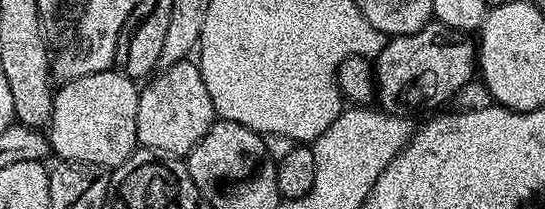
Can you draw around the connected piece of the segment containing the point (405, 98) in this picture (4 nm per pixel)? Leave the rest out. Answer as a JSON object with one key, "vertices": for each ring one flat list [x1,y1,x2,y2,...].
{"vertices":[[432,22,430,24,426,24,424,28,421,30,417,30,413,34,405,34,404,36,393,36,388,39,386,46,384,46,381,51,379,51,378,56,374,57,373,60,373,69,374,69,374,81,375,81,375,92,377,93,377,104,380,109,384,112,390,112,395,114,412,114,411,112,415,112,418,108,435,108,431,110,439,110,444,107,443,104,448,100,448,102,454,101,455,95,462,88,469,83,469,81,476,75,477,72,477,48,474,43,471,44,466,35,460,34,456,29,446,28,443,24,438,22]]}

